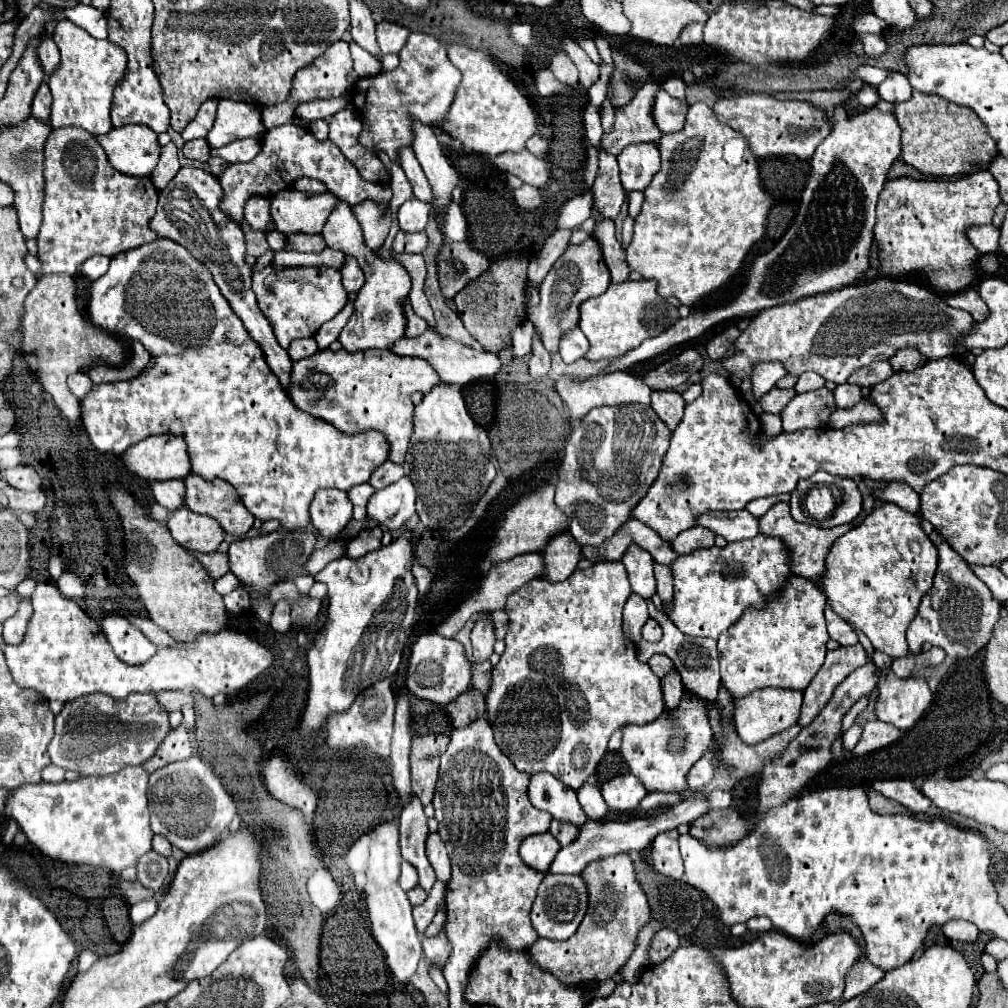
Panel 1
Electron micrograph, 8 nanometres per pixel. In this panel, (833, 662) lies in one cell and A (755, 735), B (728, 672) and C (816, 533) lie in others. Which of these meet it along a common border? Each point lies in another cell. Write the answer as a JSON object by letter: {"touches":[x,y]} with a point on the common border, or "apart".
{"A":{"touches":[800,708]},"B":{"touches":[816,672]},"C":"apart"}

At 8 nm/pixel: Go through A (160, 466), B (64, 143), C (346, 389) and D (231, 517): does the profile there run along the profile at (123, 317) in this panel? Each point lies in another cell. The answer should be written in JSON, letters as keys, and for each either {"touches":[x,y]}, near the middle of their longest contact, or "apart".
{"A":{"touches":[165,433]},"B":{"touches":[134,247]},"C":{"touches":[337,427]},"D":{"touches":[232,487]}}

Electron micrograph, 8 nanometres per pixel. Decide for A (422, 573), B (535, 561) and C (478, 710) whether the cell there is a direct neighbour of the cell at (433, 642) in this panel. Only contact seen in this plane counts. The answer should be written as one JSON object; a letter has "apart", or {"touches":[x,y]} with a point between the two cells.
{"A":"apart","B":{"touches":[443,635]},"C":{"touches":[457,696]}}

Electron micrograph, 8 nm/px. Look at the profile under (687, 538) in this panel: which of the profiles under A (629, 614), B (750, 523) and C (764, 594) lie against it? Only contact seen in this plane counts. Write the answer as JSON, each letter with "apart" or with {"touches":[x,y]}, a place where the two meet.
{"A":"apart","B":{"touches":[707,528]},"C":{"touches":[696,549]}}

